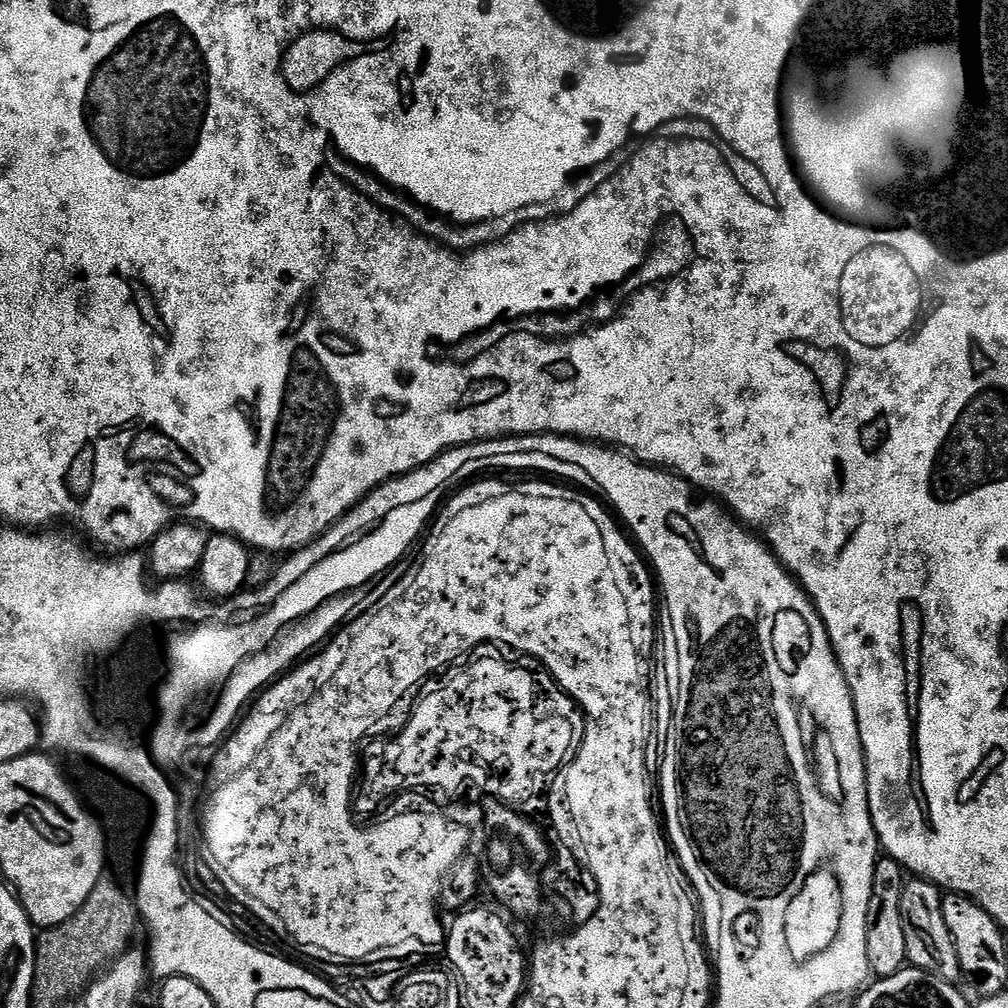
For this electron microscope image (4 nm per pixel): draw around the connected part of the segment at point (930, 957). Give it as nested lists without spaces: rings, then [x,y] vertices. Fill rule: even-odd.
[[[912,878],[905,883],[902,890],[902,926],[906,930],[906,950],[908,964],[920,968],[932,976],[949,982],[959,981],[962,973],[958,954],[954,950],[954,938],[950,938],[950,930],[946,930],[946,918],[942,918],[942,890],[928,880]]]

